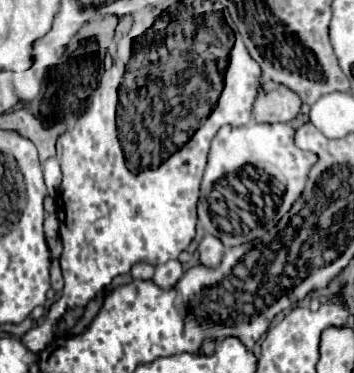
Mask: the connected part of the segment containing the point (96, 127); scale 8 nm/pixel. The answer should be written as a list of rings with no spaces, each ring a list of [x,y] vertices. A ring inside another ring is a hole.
[[[139,20],[135,22],[131,34],[119,42],[113,66],[103,74],[101,86],[89,96],[87,112],[77,120],[73,130],[67,130],[57,140],[57,158],[61,160],[63,182],[56,203],[58,211],[62,212],[58,214],[61,224],[65,224],[65,227],[59,227],[59,238],[63,244],[63,254],[59,260],[65,288],[61,300],[49,308],[45,324],[31,328],[21,338],[21,342],[35,354],[39,354],[53,340],[53,326],[65,314],[65,308],[85,306],[115,276],[129,272],[139,260],[151,262],[153,266],[165,264],[189,246],[195,236],[195,206],[199,200],[199,184],[207,164],[209,144],[221,126],[243,126],[251,120],[251,108],[261,86],[261,68],[249,56],[245,44],[235,40],[235,46],[229,52],[223,92],[207,122],[161,166],[145,170],[143,176],[133,174],[127,168],[117,138],[115,112],[117,88],[121,84],[125,64],[131,58],[133,38],[141,32],[145,32],[145,24]],[[31,338],[35,344],[31,344]]]

